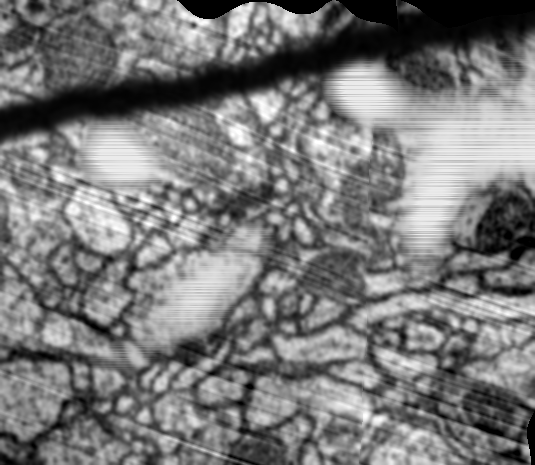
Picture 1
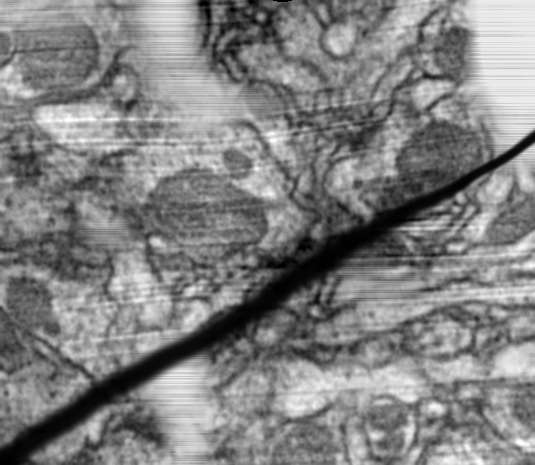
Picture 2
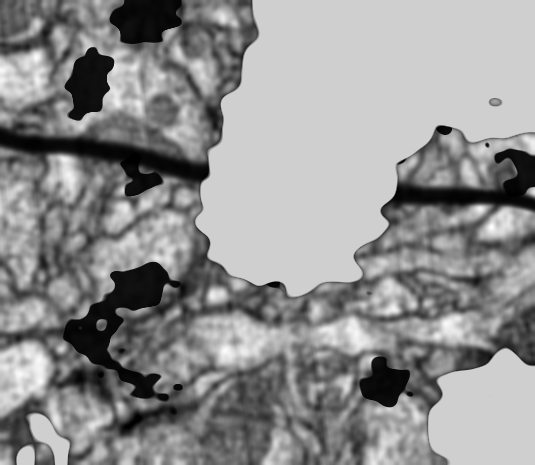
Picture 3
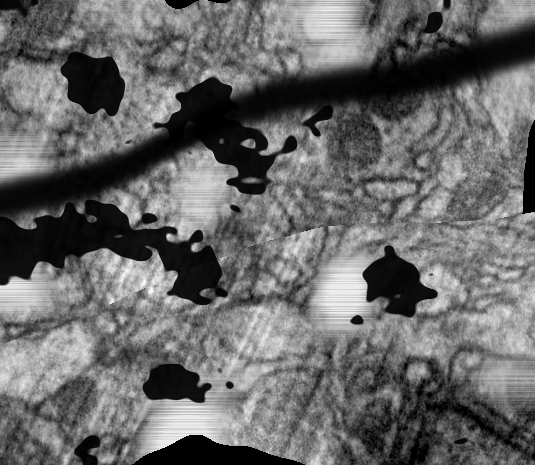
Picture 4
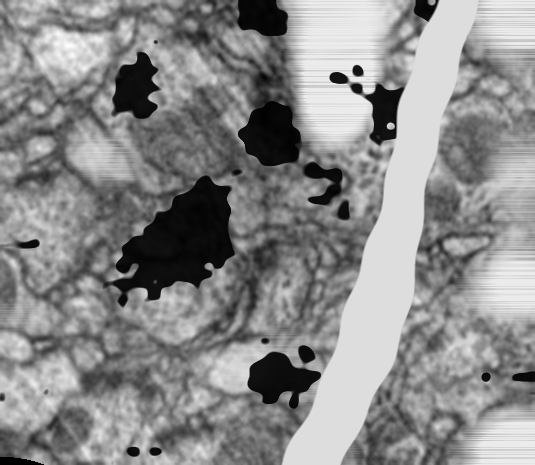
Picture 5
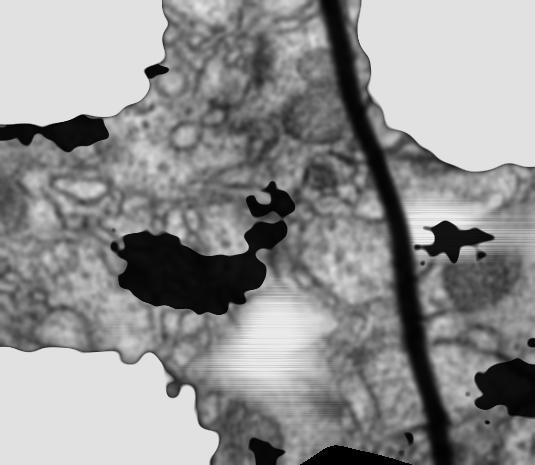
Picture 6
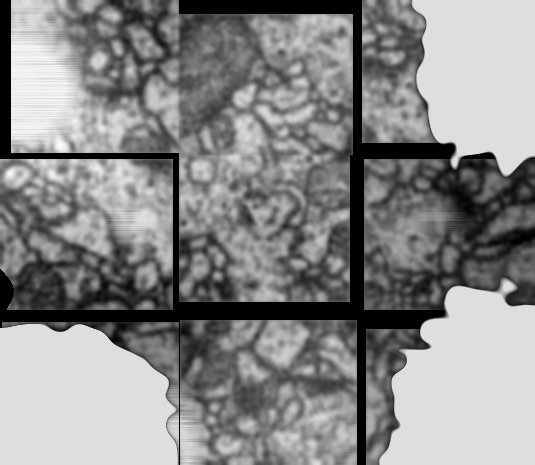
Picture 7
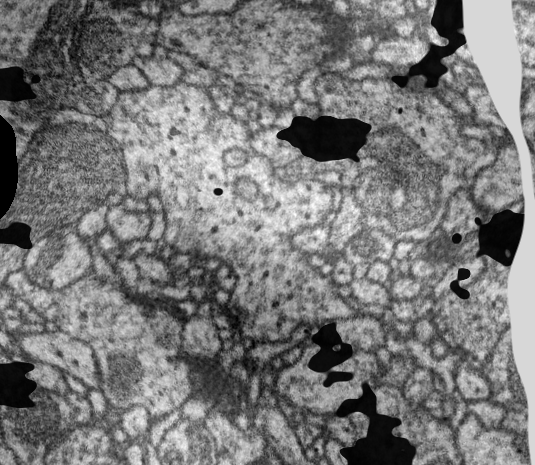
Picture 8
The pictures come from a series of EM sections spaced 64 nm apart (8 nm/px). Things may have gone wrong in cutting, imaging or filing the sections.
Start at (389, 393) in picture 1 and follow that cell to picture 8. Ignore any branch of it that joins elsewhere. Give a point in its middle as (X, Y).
(135, 421)

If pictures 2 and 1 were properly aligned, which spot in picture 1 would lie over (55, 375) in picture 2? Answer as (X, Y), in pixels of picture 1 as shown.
(0, 283)

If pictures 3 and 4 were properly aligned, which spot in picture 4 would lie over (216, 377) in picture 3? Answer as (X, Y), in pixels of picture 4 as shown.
(264, 369)

